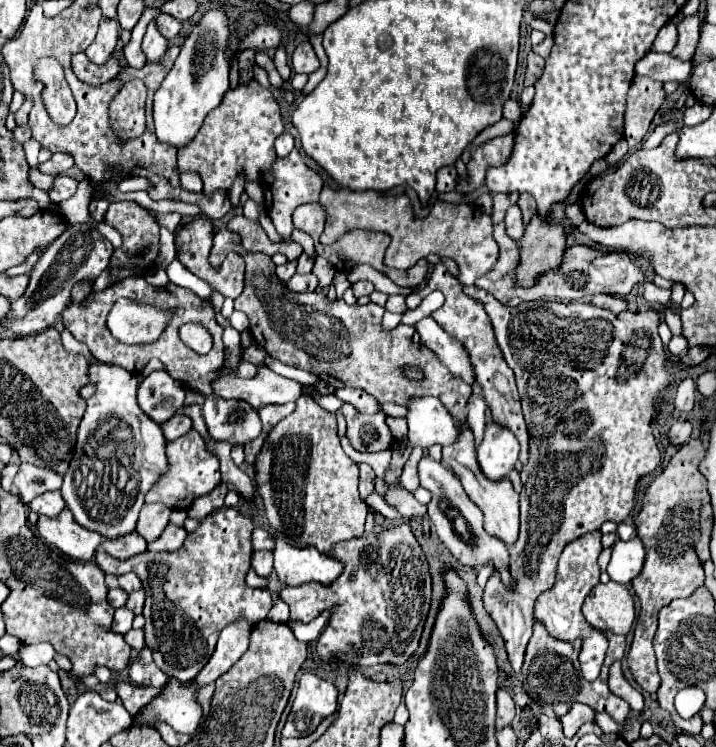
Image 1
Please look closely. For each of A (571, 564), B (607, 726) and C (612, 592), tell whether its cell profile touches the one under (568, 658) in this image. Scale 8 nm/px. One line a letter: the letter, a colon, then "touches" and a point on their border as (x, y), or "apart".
A: touches (578, 652)
B: touches (610, 716)
C: touches (613, 632)

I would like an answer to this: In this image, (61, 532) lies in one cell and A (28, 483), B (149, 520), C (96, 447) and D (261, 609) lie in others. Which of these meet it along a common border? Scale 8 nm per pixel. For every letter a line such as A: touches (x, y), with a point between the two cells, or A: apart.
A: apart
B: apart
C: touches (83, 525)
D: touches (94, 553)

